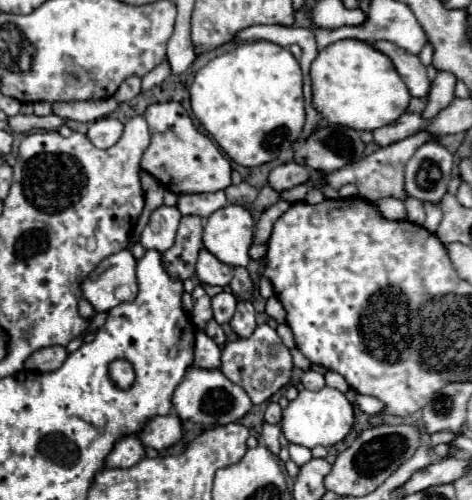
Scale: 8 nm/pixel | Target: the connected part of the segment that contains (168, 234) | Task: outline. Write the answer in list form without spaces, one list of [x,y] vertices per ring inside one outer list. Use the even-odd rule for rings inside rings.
[[[161,205],[151,213],[151,219],[147,227],[141,231],[139,243],[145,249],[157,249],[167,251],[175,243],[175,233],[181,221],[181,213],[177,207]]]

